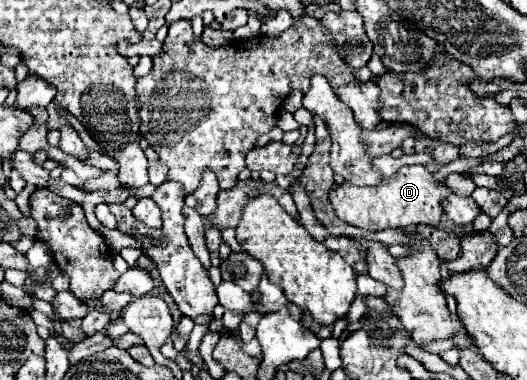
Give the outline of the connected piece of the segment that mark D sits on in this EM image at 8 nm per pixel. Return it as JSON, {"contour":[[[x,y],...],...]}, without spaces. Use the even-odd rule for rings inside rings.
{"contour":[[[408,165],[408,167],[400,167],[396,175],[384,179],[376,187],[354,187],[342,183],[342,185],[334,185],[328,195],[334,213],[340,221],[366,231],[384,231],[384,229],[410,229],[420,223],[438,227],[442,217],[440,201],[450,193],[452,191],[444,183],[436,181],[424,169],[424,165]]]}

